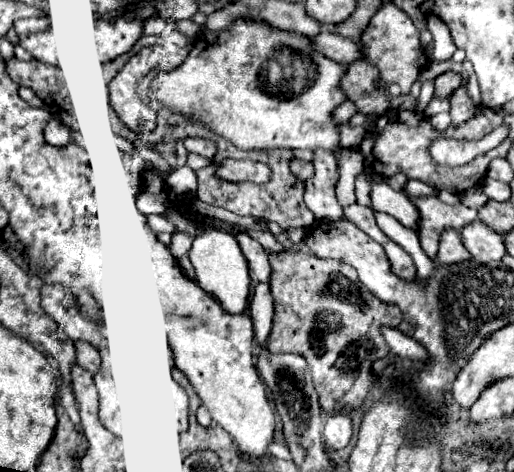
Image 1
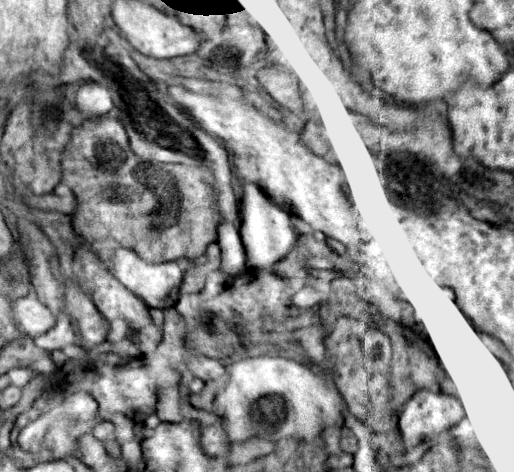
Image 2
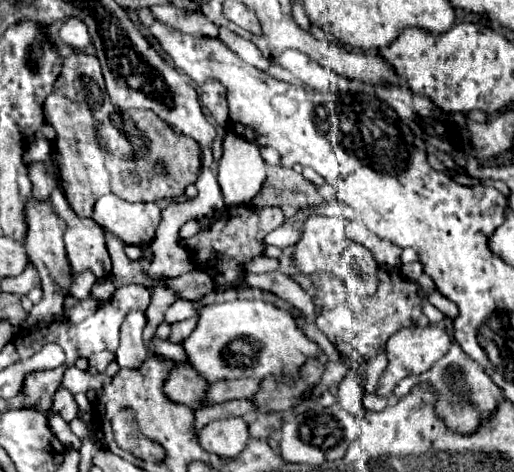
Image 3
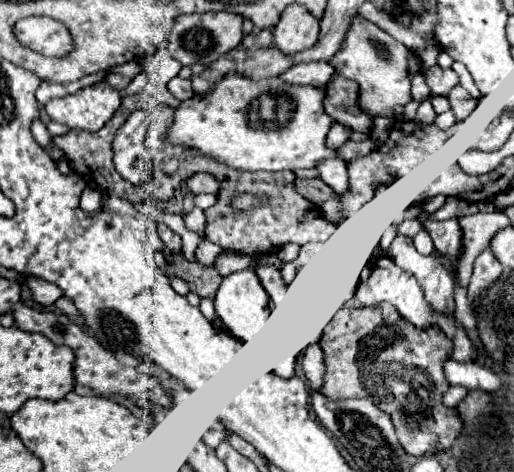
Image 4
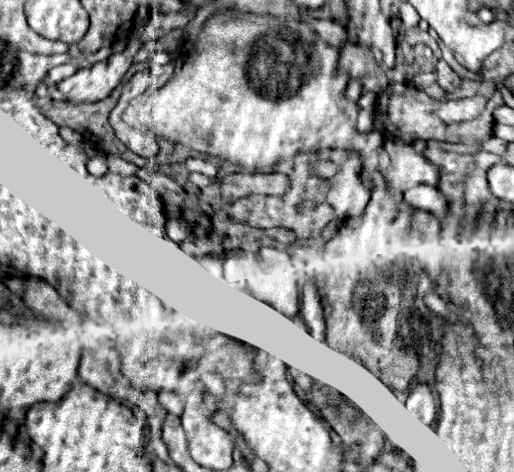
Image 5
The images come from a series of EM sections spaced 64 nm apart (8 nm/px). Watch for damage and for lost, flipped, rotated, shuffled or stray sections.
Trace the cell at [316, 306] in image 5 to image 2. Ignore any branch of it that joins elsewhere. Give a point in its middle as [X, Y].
[227, 202]

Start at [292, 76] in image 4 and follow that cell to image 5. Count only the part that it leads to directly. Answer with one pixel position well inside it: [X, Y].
[332, 33]

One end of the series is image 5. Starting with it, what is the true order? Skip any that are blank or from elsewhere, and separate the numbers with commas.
5, 1, 4, 2, 3

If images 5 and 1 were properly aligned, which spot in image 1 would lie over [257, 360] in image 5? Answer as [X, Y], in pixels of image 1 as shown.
[230, 326]

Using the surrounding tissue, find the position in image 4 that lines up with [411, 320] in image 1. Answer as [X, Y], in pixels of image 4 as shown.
[457, 345]

